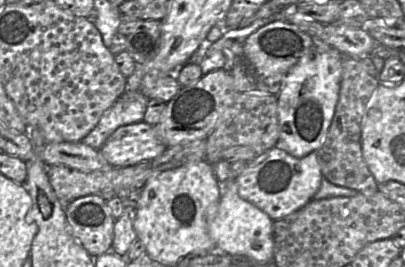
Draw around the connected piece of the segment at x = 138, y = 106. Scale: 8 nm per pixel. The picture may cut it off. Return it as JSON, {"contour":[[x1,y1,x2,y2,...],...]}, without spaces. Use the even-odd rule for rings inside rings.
{"contour":[[125,91,100,117,97,125,81,142,100,150,120,126,143,120,148,99,139,91]]}

